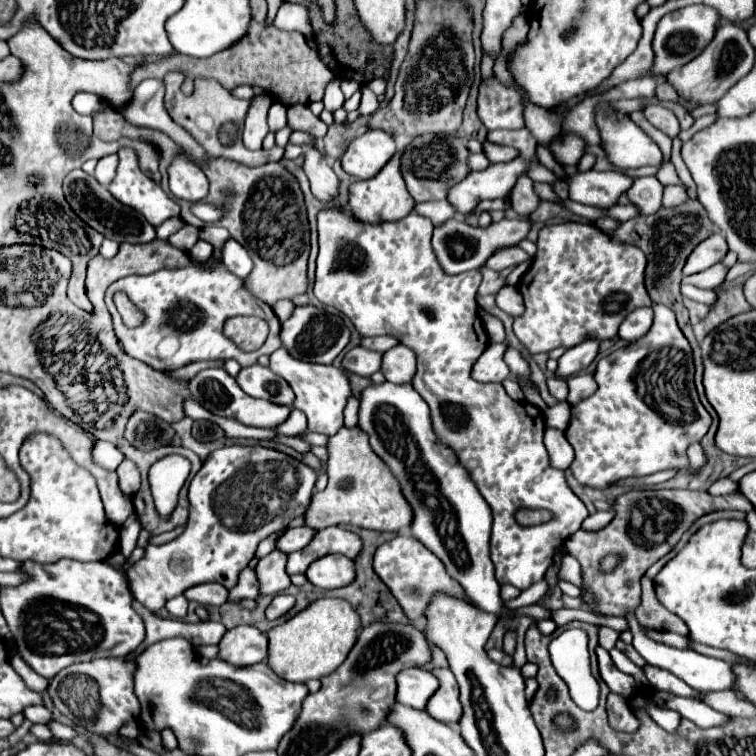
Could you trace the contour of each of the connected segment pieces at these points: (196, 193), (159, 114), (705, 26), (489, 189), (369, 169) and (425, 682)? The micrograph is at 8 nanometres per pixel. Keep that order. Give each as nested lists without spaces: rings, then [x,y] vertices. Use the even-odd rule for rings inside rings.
[[[174,157],[168,167],[168,177],[170,191],[178,199],[200,201],[208,195],[208,177],[204,177],[202,169],[188,157]]]
[[[156,79],[142,81],[128,105],[124,109],[118,109],[122,117],[136,127],[150,127],[160,129],[168,137],[171,137],[180,145],[194,160],[202,161],[208,156],[205,150],[194,140],[194,138],[181,126],[177,125],[168,115],[164,107],[164,85]]]
[[[688,5],[684,9],[676,9],[664,15],[654,33],[654,41],[652,41],[654,61],[648,75],[668,75],[672,69],[686,65],[688,61],[698,57],[702,49],[712,41],[718,21],[720,21],[720,15],[716,13],[716,9],[710,9],[706,5]]]
[[[520,157],[510,163],[490,165],[484,171],[470,171],[460,185],[454,185],[448,191],[448,203],[454,205],[458,215],[466,217],[480,201],[506,197],[522,173],[526,173],[526,161]]]
[[[370,129],[348,145],[342,157],[342,167],[358,179],[370,179],[390,161],[394,153],[394,137],[380,129]]]
[[[422,667],[402,669],[396,675],[396,701],[402,705],[424,709],[430,695],[438,689],[438,681]]]

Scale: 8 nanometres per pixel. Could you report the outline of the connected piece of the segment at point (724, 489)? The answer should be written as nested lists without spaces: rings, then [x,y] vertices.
[[[726,477],[726,479],[718,479],[708,491],[710,491],[710,495],[730,495],[730,493],[738,491],[738,485]]]

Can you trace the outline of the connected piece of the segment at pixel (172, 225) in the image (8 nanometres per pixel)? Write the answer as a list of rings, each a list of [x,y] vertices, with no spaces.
[[[174,217],[174,219],[168,219],[168,221],[164,221],[162,225],[158,225],[158,227],[156,227],[156,233],[158,233],[160,239],[166,239],[166,237],[170,237],[172,233],[176,233],[182,225],[184,225],[184,221],[182,221],[180,217]]]

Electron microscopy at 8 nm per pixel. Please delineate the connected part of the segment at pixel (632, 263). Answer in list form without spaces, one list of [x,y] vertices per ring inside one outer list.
[[[590,223],[546,225],[540,229],[536,245],[536,257],[518,283],[526,311],[514,319],[514,333],[532,355],[548,353],[556,347],[568,349],[586,339],[610,339],[618,333],[620,323],[632,309],[652,305],[644,285],[646,257],[640,247],[616,241]]]

